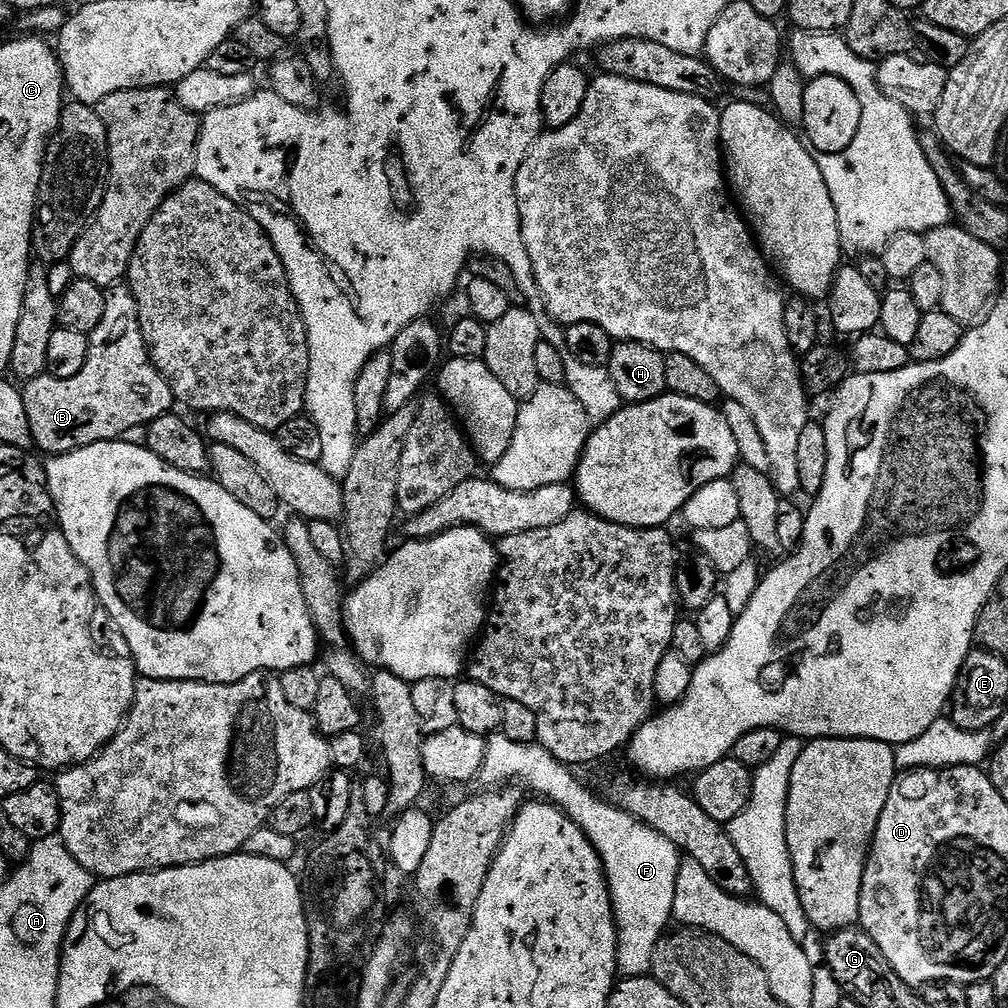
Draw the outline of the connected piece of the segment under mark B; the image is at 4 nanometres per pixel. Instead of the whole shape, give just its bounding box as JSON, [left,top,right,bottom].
[22,282,174,457]

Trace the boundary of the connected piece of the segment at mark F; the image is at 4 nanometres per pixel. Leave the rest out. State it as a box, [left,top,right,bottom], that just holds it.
[478,734,674,977]

